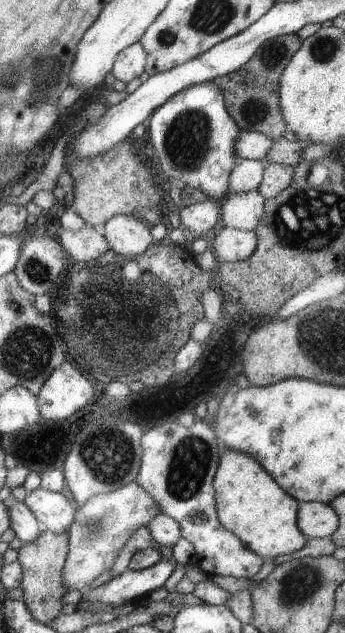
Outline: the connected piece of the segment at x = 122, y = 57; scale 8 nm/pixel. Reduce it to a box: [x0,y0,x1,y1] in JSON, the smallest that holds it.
[110,42,145,86]

